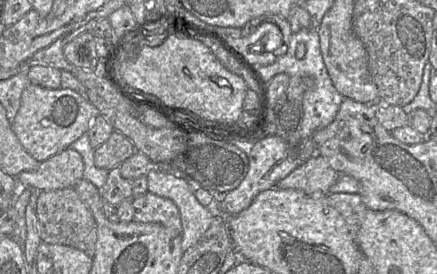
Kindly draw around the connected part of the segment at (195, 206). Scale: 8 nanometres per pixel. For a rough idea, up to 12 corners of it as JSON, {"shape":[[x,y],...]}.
{"shape":[[160,170],[148,191],[172,200],[183,227],[183,252],[198,242],[220,208],[197,200],[189,181]]}

